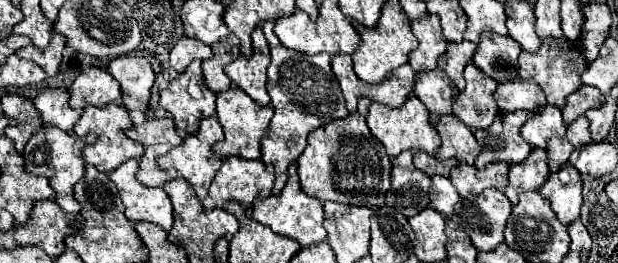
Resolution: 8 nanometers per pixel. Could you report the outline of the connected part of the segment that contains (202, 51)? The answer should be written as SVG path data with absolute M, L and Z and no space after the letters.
M184 37L180 39L172 51L170 51L170 65L182 73L194 59L200 59L200 61L206 61L212 57L212 49L196 39L190 39L190 37Z

